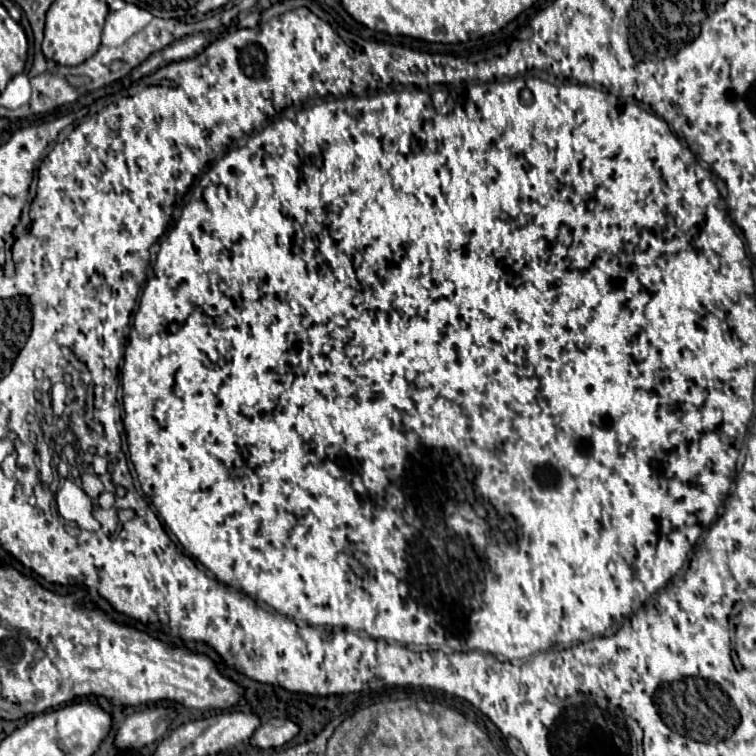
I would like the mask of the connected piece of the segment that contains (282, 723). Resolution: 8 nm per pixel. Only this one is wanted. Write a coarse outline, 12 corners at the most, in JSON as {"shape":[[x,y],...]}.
{"shape":[[269,718],[251,744],[281,748],[299,732],[291,718]]}

